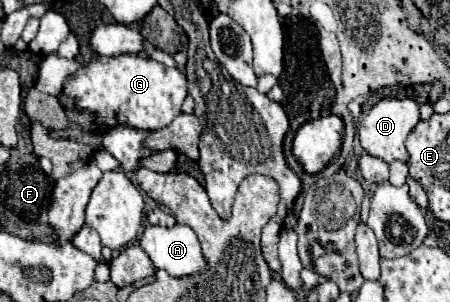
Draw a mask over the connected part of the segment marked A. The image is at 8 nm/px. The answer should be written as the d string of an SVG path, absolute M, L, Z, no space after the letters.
M175 224L171 228L167 228L167 226L145 226L145 230L139 238L139 246L147 252L147 256L151 258L155 268L163 268L171 276L177 276L177 278L201 272L207 266L203 256L201 256L201 246L199 246L195 232L185 224Z

